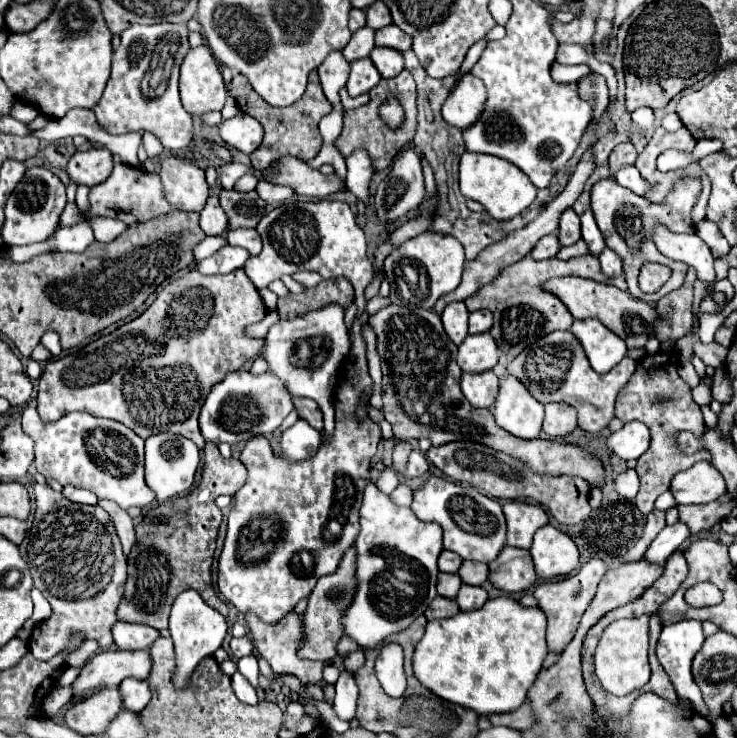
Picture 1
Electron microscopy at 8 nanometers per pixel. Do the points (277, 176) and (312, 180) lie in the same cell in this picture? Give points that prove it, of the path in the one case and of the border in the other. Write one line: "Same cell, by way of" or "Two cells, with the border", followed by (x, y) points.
Same cell, by way of (295, 178)

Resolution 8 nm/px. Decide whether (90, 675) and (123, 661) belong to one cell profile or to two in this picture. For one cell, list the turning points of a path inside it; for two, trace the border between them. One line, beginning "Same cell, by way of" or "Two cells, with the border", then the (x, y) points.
Same cell, by way of (100, 671)

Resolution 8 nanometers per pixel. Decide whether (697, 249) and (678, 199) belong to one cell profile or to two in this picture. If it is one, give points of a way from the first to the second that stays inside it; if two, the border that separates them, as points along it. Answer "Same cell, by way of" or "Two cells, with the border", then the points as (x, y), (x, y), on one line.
Two cells, with the border (690, 267), (688, 264), (671, 260), (664, 254), (661, 254), (656, 247), (653, 230), (658, 225), (661, 225), (674, 233), (694, 233)

